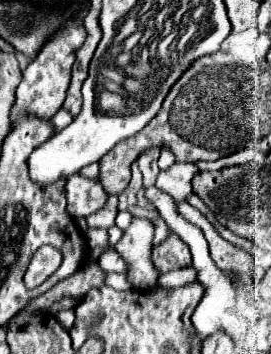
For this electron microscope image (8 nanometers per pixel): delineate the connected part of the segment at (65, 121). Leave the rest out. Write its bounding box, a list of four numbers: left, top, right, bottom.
[51,109,73,131]

